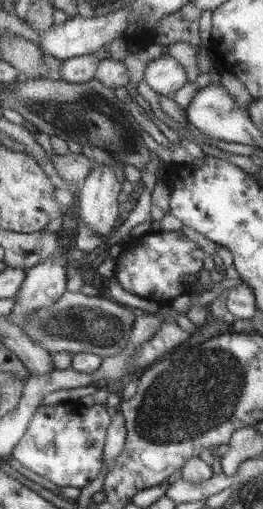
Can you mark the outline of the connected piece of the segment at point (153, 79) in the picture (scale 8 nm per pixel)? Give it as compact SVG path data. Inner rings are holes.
M164 54L149 62L144 71L145 82L159 95L171 97L187 81L185 68L173 56Z

